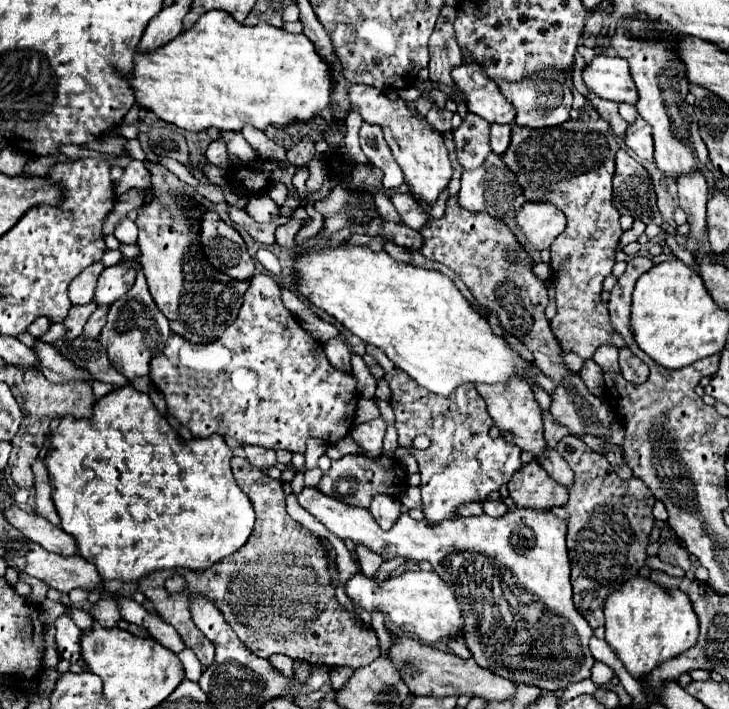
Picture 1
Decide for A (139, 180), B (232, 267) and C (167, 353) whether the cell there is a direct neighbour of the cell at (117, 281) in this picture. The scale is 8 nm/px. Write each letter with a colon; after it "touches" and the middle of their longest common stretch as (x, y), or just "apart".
A: apart
B: apart
C: apart

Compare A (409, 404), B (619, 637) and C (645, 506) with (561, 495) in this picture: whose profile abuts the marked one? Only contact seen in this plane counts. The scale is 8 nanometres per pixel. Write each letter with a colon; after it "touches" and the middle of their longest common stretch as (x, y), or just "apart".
A: touches (514, 472)
B: apart
C: touches (566, 502)

